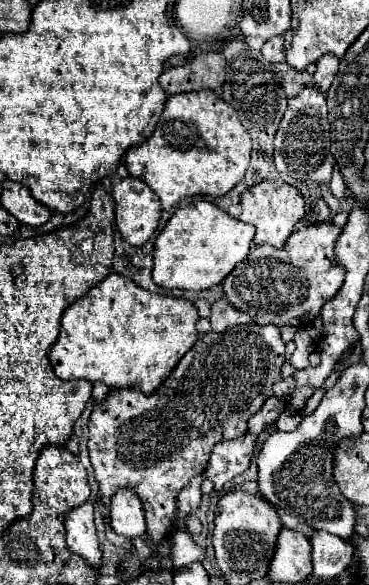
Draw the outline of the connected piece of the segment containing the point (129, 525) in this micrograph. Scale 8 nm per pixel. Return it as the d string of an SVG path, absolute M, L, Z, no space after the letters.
M118 488L110 500L110 524L116 534L130 540L142 538L150 542L142 500L132 492L132 488Z

